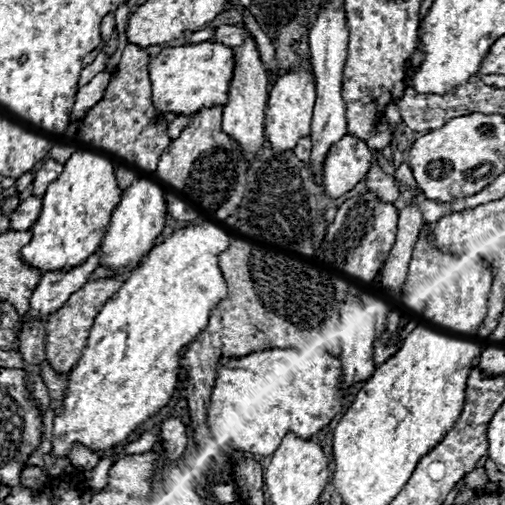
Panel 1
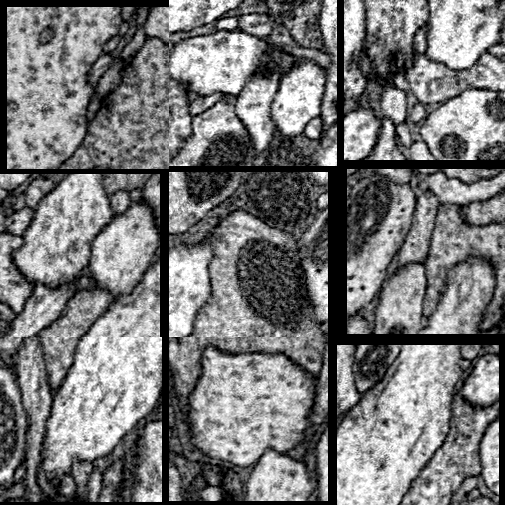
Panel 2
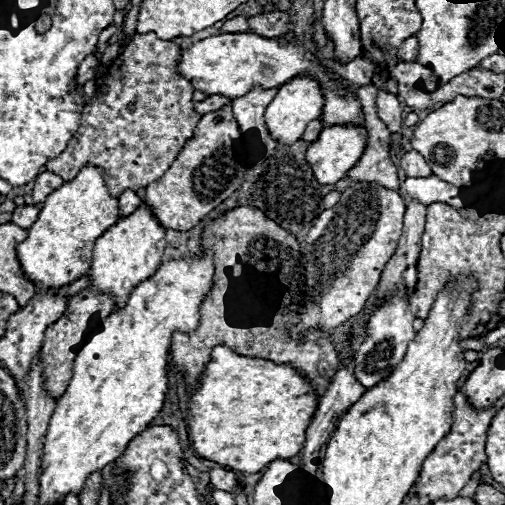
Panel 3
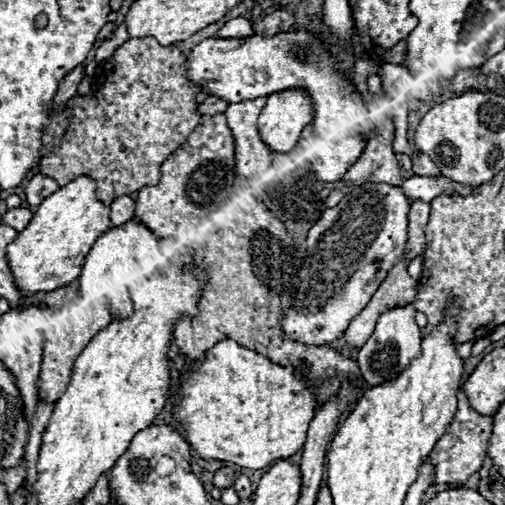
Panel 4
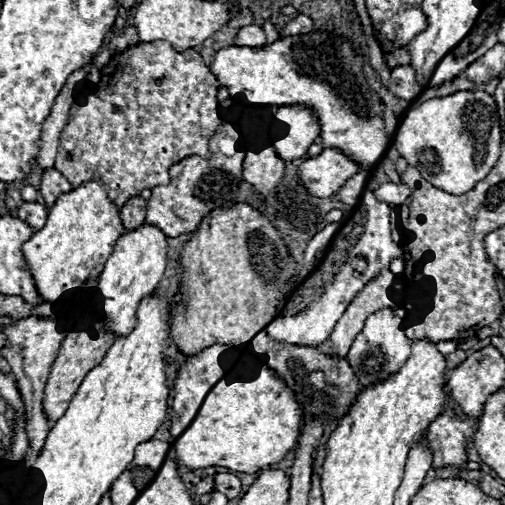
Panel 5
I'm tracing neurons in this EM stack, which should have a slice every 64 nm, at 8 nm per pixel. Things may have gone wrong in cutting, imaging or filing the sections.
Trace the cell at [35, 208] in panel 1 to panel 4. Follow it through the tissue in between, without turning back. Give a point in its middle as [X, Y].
[19, 219]

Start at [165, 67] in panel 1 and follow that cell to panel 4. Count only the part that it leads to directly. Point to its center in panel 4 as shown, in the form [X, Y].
[237, 70]

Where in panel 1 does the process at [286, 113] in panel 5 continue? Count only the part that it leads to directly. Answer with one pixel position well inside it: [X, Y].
[290, 106]

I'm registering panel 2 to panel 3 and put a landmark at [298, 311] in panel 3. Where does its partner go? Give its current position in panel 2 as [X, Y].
[289, 314]

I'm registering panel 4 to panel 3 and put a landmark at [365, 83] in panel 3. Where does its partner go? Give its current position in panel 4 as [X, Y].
[360, 87]

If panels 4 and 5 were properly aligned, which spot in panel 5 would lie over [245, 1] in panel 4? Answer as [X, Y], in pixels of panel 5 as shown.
[259, 9]

